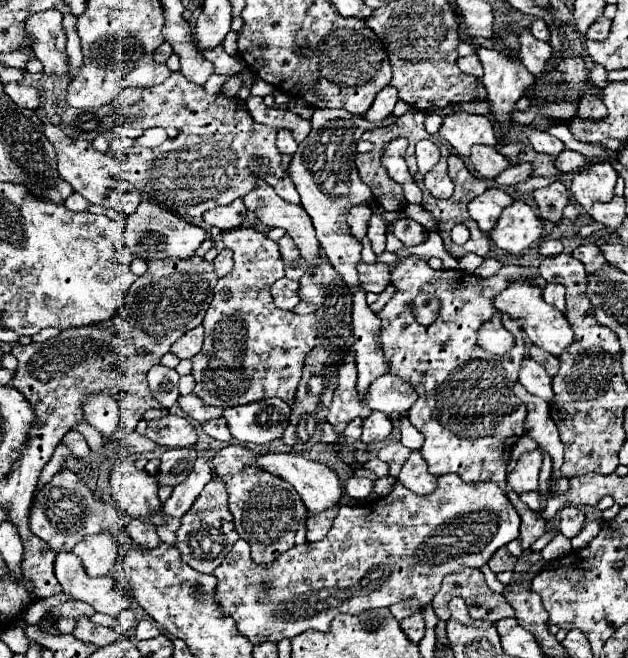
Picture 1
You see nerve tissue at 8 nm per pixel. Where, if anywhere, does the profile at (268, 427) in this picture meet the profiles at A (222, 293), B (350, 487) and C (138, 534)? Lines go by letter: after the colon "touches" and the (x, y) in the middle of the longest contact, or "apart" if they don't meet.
A: touches (257, 401)
B: apart
C: apart

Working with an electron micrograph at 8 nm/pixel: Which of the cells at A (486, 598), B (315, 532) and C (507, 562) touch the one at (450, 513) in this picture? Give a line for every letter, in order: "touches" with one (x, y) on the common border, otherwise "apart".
A: touches (451, 573)
B: touches (328, 530)
C: touches (494, 552)

